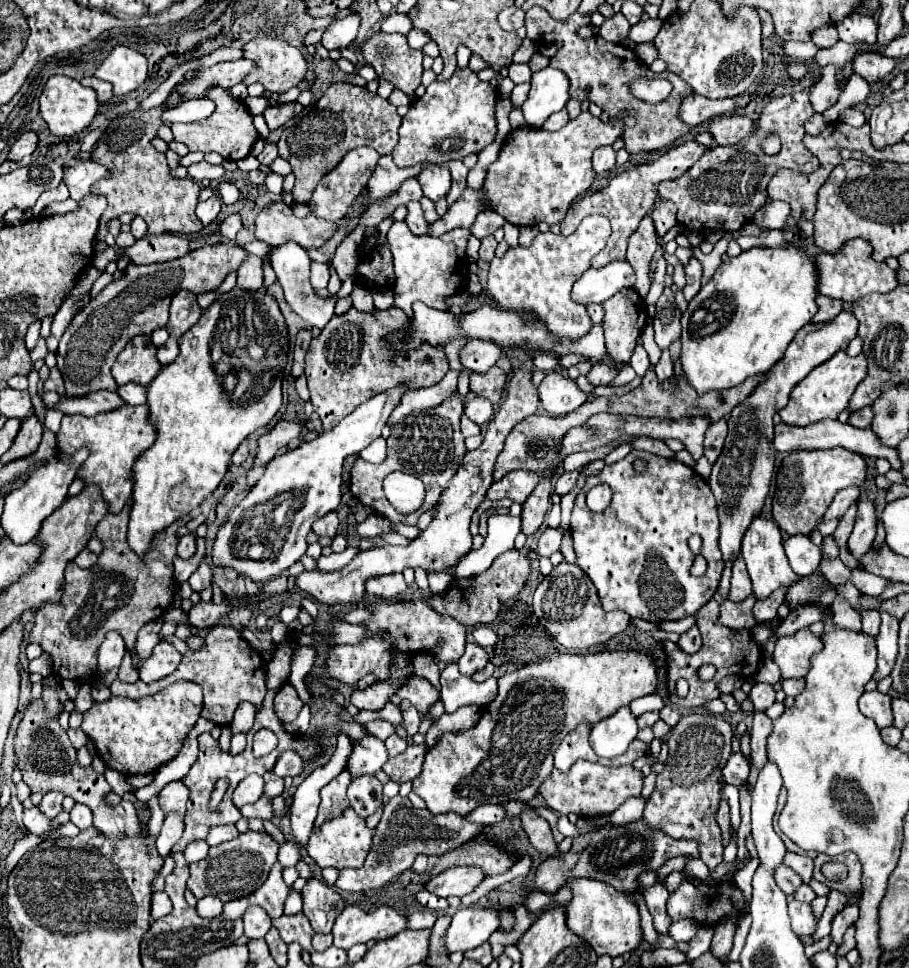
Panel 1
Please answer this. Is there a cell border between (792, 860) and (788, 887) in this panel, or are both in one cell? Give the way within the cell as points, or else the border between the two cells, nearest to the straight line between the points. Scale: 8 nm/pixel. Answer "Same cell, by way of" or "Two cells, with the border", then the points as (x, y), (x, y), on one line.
Two cells, with the border (782, 864), (792, 869), (792, 871), (795, 871), (795, 874), (798, 874), (800, 876), (800, 879), (802, 879), (803, 884)

